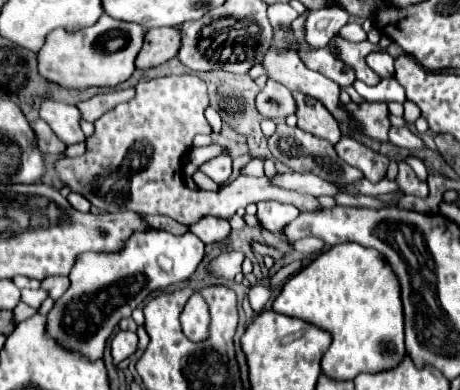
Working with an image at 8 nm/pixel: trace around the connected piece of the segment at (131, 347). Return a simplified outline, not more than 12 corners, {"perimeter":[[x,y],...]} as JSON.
{"perimeter":[[119,330],[111,356],[117,366],[137,350],[137,334]]}

